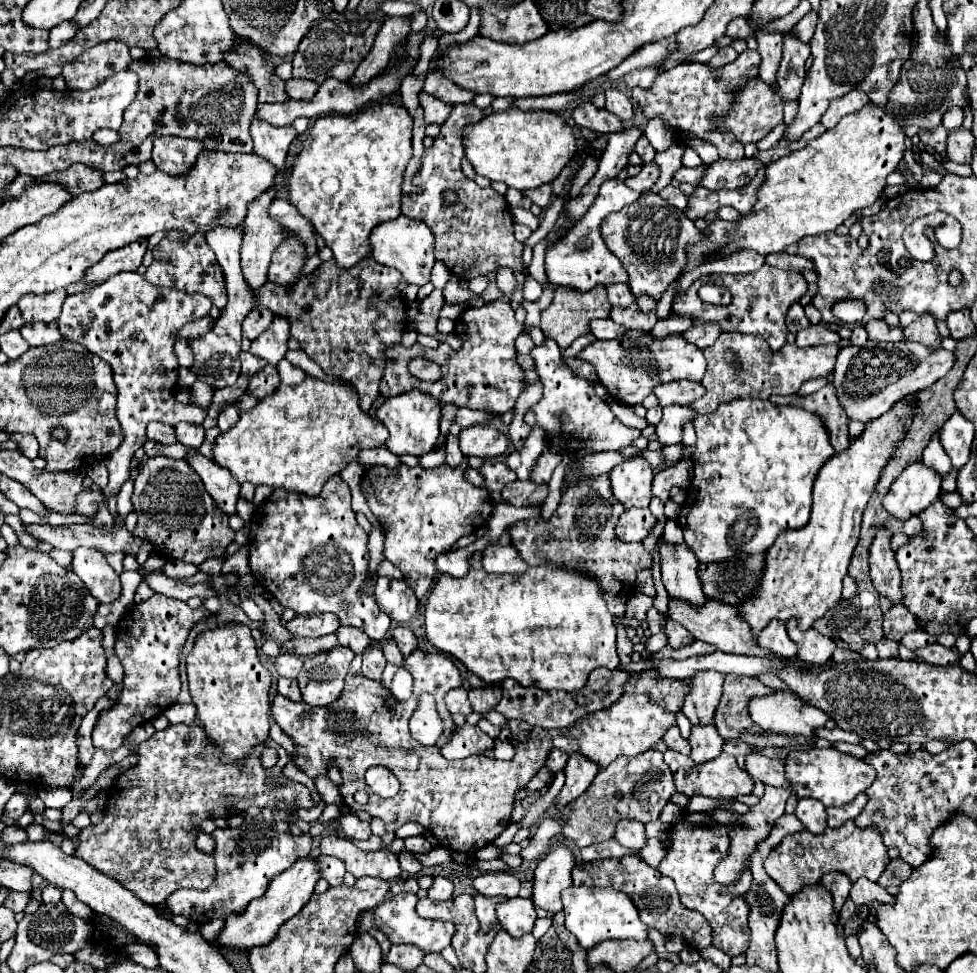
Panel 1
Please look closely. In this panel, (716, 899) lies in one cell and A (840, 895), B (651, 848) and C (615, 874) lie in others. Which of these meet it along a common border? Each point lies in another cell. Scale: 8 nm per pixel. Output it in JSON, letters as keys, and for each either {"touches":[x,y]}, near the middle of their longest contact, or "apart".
{"A":"apart","B":{"touches":[665,854]},"C":{"touches":[686,905]}}

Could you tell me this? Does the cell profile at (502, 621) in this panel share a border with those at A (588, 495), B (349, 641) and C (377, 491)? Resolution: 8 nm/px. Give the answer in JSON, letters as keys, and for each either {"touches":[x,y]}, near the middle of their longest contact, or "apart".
{"A":{"touches":[585,575]},"B":"apart","C":{"touches":[431,586]}}

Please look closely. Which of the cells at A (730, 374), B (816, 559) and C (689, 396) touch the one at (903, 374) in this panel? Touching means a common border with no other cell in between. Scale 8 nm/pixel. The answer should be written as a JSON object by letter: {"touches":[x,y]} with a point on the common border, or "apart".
{"A":{"touches":[836,359]},"B":{"touches":[891,408]},"C":"apart"}

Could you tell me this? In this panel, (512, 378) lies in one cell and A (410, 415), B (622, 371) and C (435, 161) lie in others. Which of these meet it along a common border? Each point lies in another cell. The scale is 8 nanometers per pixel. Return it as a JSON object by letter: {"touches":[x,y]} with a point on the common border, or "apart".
{"A":{"touches":[421,391]},"B":"apart","C":{"touches":[497,283]}}

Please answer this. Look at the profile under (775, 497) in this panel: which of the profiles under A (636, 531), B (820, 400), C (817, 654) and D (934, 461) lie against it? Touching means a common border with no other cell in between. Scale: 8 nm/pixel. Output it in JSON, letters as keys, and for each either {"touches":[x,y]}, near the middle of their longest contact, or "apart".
{"A":"apart","B":{"touches":[811,413]},"C":"apart","D":"apart"}

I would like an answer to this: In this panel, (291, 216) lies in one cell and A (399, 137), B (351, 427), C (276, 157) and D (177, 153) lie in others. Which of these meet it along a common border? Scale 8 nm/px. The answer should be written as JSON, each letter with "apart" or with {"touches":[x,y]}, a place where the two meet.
{"A":{"touches":[302,215]},"B":"apart","C":"apart","D":"apart"}

